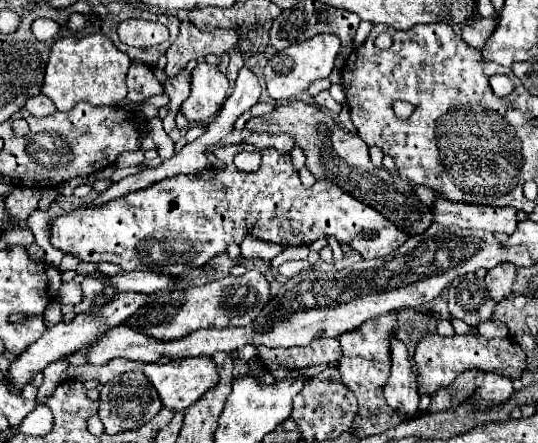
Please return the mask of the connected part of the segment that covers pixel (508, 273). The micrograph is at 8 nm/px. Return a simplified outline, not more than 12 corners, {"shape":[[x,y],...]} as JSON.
{"shape":[[499,264],[485,276],[493,302],[505,300],[515,280],[513,264]]}

